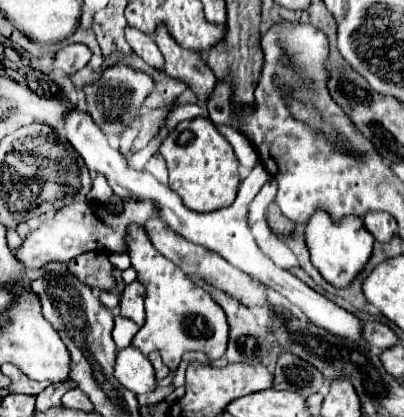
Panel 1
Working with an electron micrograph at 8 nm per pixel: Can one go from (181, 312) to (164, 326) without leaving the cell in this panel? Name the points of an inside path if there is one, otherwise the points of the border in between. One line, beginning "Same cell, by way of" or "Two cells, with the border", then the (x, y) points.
Same cell, by way of (164, 308)

